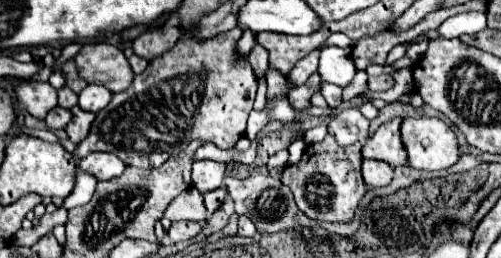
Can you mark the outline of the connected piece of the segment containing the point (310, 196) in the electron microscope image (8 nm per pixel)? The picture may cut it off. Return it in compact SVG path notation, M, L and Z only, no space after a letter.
M326 136L322 142L310 144L300 162L286 166L282 172L282 184L288 186L294 194L296 206L312 220L324 222L350 222L354 212L366 194L366 184L362 180L362 144L340 146L334 136Z

